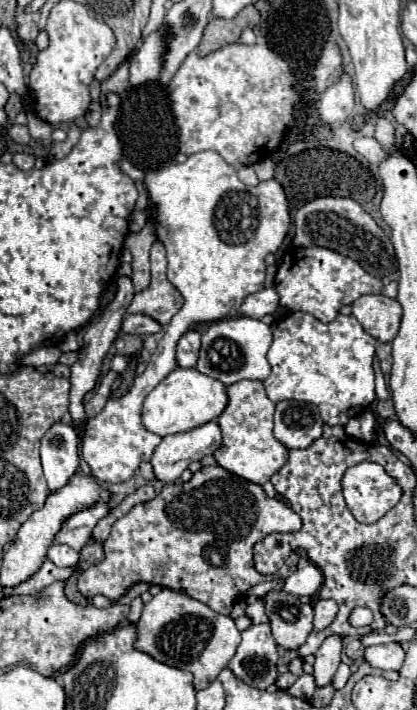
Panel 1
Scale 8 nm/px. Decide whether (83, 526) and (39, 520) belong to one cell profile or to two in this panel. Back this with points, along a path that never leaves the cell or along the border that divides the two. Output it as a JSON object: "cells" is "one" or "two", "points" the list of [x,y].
{"cells":"two","points":[[54,543],[57,532],[61,530],[63,524],[73,514],[88,510],[100,503],[107,503],[111,506]]}

